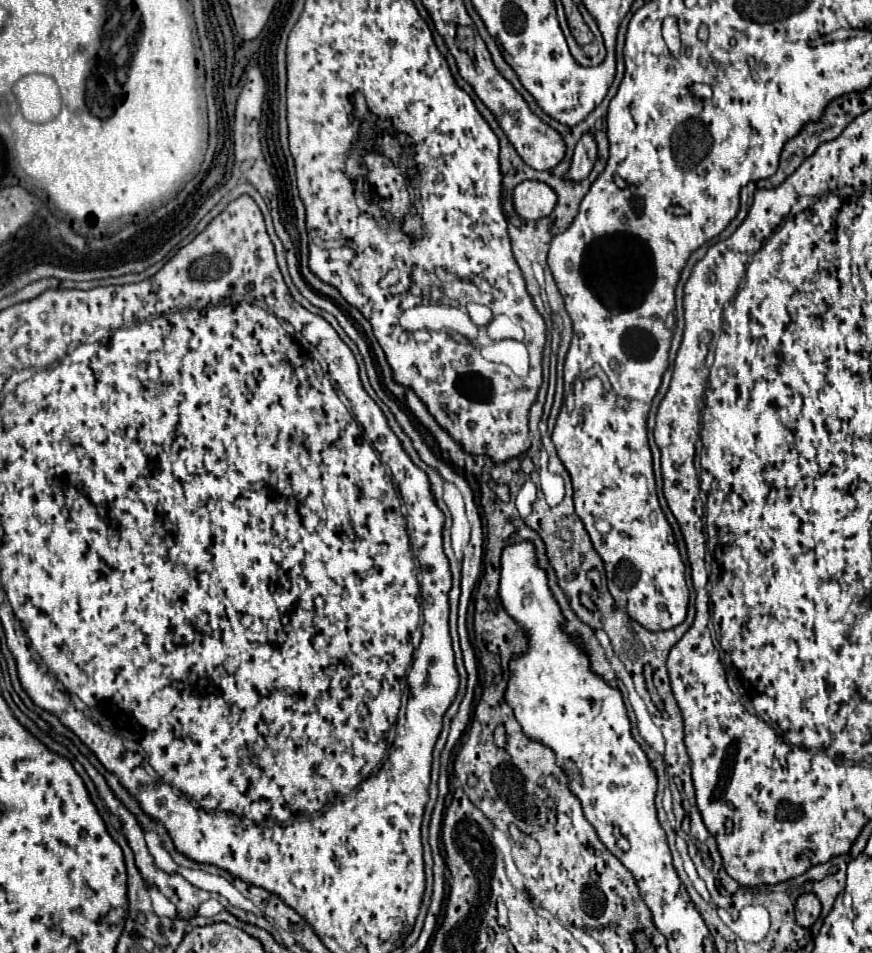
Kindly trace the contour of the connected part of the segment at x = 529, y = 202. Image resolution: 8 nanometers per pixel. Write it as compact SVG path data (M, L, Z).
M522 181L512 193L512 201L522 219L542 219L552 213L556 193L540 181Z

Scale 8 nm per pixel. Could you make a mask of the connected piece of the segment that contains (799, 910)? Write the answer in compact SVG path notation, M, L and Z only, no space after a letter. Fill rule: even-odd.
M806 893L804 897L798 897L796 901L796 923L800 927L812 927L816 923L816 919L820 917L820 901L814 893Z

